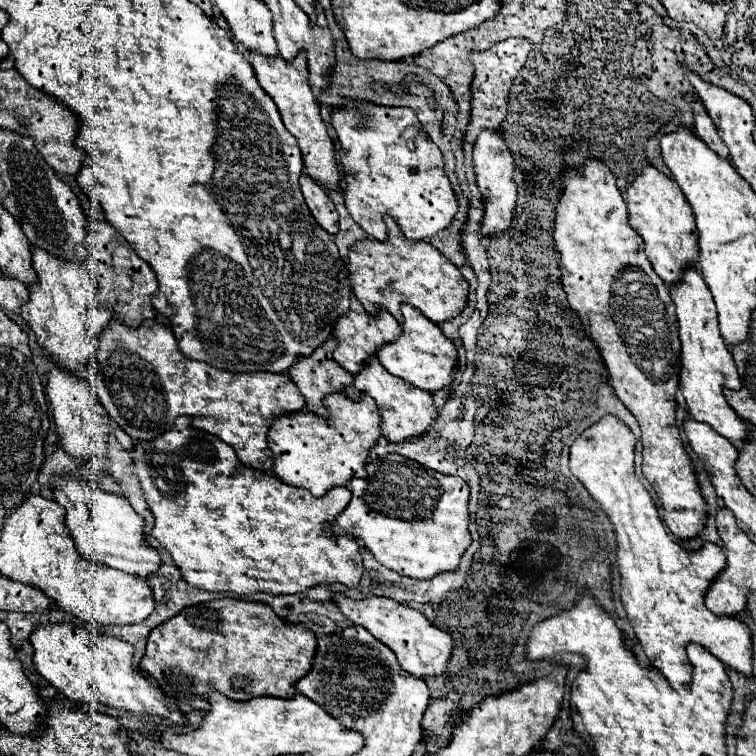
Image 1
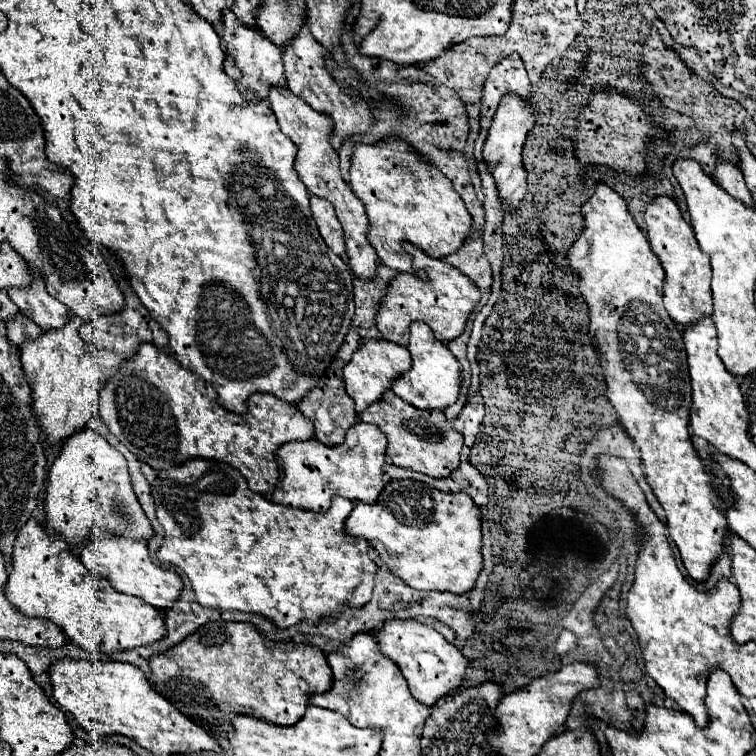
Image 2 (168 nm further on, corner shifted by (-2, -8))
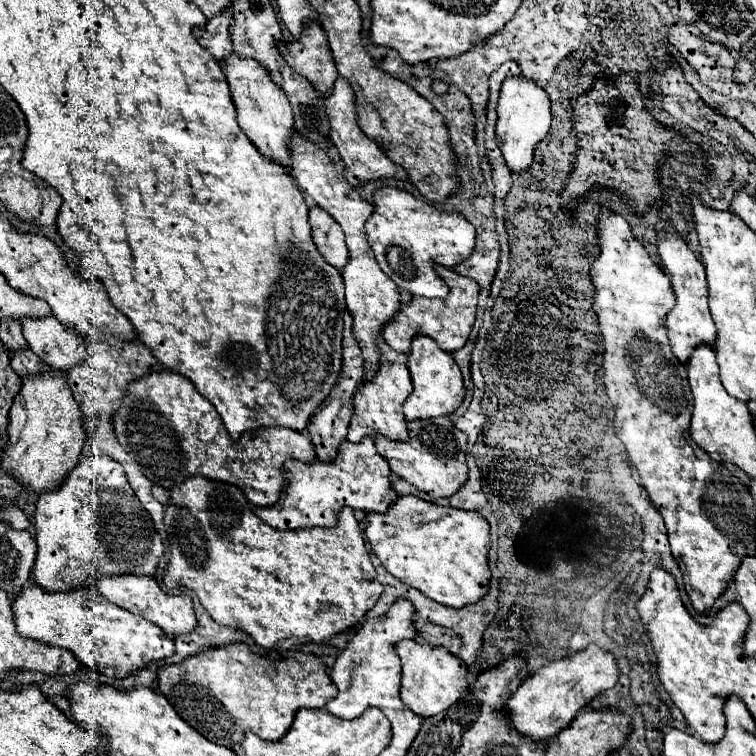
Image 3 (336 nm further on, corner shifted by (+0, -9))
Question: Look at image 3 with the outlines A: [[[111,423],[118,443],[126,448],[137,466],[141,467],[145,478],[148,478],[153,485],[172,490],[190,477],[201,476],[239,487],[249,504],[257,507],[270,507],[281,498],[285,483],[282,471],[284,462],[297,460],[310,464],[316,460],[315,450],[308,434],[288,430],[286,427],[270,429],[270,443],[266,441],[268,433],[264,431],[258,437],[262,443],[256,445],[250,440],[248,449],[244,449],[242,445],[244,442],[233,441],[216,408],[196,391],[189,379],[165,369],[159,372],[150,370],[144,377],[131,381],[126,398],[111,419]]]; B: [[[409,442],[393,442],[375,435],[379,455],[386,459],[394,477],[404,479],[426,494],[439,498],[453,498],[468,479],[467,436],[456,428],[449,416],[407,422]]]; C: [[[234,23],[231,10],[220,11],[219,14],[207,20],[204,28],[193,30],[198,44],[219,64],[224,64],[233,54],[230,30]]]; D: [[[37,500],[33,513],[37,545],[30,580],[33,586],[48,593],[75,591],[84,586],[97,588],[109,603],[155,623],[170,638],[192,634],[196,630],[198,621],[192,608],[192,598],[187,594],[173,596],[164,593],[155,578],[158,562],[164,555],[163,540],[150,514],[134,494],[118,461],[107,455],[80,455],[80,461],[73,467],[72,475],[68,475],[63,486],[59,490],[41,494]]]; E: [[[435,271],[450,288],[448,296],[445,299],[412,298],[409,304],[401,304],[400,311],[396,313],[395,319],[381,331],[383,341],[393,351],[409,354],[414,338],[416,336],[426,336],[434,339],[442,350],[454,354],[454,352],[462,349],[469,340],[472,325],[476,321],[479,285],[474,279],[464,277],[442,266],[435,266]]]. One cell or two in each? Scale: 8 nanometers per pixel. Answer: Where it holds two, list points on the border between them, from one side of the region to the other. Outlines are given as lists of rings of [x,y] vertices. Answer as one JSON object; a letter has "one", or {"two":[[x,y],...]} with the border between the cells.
{"A":"one","B":"one","C":"one","D":{"two":[[154,578],[136,574],[103,576],[97,581],[97,587]]},"E":"one"}

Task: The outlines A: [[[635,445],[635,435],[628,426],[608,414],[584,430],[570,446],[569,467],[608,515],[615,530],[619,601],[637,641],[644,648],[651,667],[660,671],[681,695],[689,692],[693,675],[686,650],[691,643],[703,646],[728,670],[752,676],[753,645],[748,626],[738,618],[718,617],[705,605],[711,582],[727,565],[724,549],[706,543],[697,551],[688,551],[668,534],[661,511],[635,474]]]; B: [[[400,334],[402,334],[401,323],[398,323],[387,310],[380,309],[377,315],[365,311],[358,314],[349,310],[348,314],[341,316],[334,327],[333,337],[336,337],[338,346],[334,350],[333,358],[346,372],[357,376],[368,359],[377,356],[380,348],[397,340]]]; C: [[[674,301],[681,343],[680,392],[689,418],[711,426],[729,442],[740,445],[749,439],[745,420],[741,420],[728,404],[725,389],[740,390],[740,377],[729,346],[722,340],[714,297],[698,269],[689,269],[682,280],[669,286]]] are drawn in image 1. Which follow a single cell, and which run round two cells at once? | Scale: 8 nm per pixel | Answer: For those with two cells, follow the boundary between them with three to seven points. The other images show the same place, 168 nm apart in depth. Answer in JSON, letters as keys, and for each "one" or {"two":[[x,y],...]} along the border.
{"A":"one","B":"one","C":"one"}

